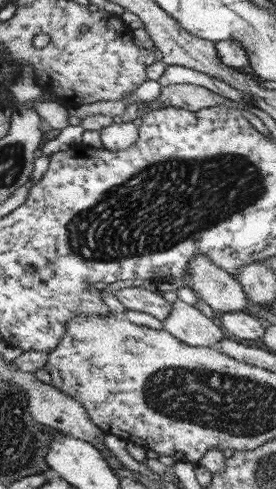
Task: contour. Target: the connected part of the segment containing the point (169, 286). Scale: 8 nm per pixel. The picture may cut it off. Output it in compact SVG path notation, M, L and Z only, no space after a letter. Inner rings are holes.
M196 255L189 266L189 277L183 281L166 279L157 282L160 293L189 288L217 312L247 312L248 298L238 279L231 277L209 257Z

